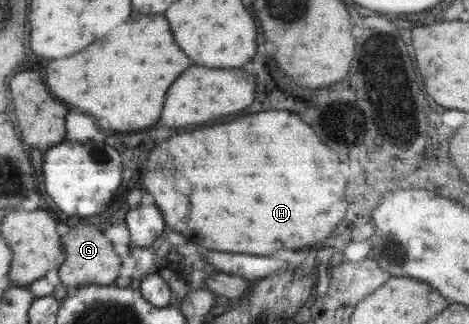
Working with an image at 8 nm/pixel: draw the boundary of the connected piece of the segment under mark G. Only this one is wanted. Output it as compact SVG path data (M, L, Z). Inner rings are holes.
M74 225L69 231L60 237L64 251L64 262L57 268L59 281L69 291L84 285L114 285L120 270L120 258L112 249L110 238L106 238L103 229L93 225Z

